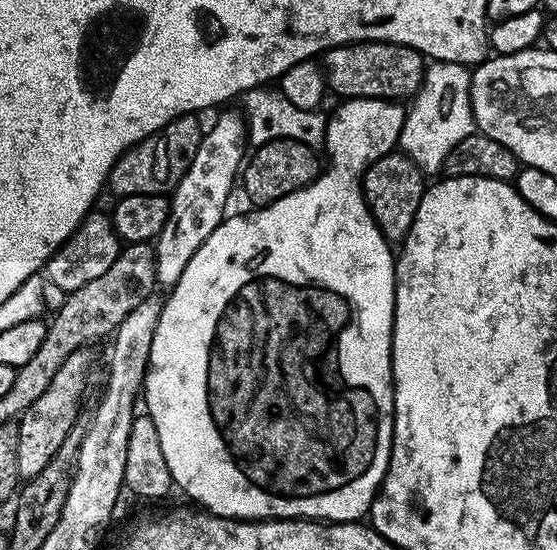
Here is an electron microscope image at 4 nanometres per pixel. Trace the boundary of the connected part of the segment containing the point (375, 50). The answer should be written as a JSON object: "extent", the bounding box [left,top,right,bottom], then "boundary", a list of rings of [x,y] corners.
{"extent":[323,41,427,100],"boundary":[[[380,41],[380,42],[345,42],[341,46],[332,46],[330,50],[325,51],[323,55],[323,69],[325,71],[325,81],[328,89],[333,90],[338,94],[338,99],[344,100],[347,98],[384,98],[386,100],[409,100],[416,94],[418,88],[423,84],[423,76],[425,75],[425,68],[427,59],[424,54],[418,52],[415,48],[404,46],[403,44],[395,44],[394,42]]]}

